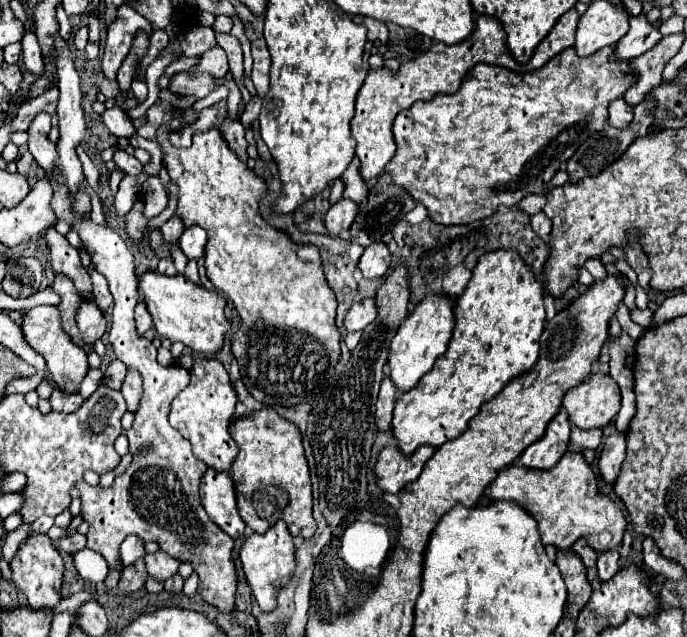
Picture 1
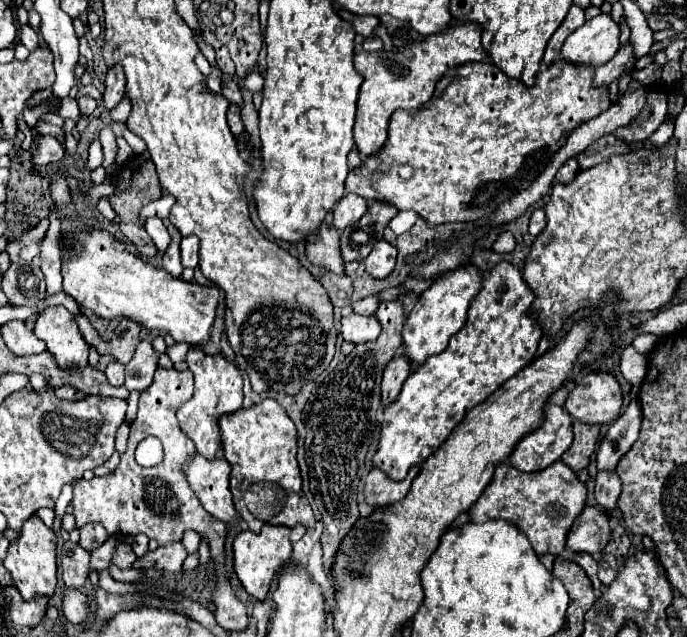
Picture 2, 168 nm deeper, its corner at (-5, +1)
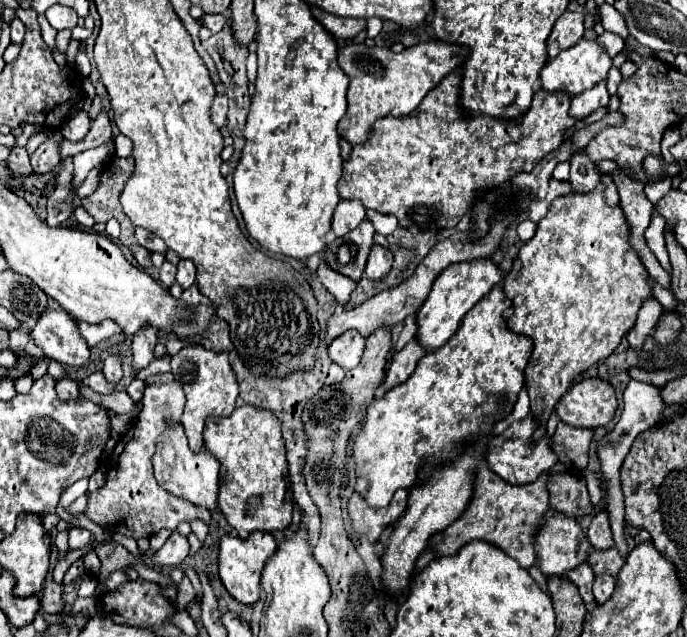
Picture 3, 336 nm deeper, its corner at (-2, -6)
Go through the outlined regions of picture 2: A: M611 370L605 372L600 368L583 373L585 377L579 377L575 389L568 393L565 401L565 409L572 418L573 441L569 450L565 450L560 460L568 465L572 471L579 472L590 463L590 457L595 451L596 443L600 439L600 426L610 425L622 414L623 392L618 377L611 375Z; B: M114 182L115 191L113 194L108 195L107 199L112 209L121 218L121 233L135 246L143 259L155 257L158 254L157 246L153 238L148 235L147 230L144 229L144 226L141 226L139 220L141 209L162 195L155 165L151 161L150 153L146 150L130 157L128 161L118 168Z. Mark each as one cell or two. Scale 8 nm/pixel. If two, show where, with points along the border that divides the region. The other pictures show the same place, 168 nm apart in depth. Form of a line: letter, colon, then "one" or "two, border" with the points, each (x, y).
A: two, border (572, 420), (575, 419), (600, 425)
B: one

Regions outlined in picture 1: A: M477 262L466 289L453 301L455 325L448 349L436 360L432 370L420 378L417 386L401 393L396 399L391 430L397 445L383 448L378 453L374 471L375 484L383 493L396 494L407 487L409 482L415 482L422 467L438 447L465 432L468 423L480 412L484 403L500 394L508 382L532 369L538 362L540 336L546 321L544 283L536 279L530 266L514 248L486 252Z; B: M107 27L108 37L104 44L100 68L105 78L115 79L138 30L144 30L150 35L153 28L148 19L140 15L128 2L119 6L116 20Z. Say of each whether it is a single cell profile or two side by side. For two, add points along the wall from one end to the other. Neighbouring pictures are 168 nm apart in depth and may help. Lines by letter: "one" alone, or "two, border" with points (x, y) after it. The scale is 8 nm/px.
A: two, border (397, 445), (405, 454), (413, 452), (423, 444), (436, 448)
B: one

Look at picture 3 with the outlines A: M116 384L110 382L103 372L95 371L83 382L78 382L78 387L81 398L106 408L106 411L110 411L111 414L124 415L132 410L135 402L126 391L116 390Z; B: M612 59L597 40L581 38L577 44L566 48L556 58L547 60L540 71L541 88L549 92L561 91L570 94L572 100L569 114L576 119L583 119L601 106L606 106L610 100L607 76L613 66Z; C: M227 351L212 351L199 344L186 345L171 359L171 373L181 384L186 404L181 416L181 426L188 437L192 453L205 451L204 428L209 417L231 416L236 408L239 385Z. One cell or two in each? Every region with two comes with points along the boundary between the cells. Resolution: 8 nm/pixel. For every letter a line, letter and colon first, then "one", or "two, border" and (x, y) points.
A: two, border (82, 382), (100, 393), (107, 394), (115, 390)
B: two, border (606, 80), (599, 80), (593, 86), (576, 93), (572, 97)
C: one

